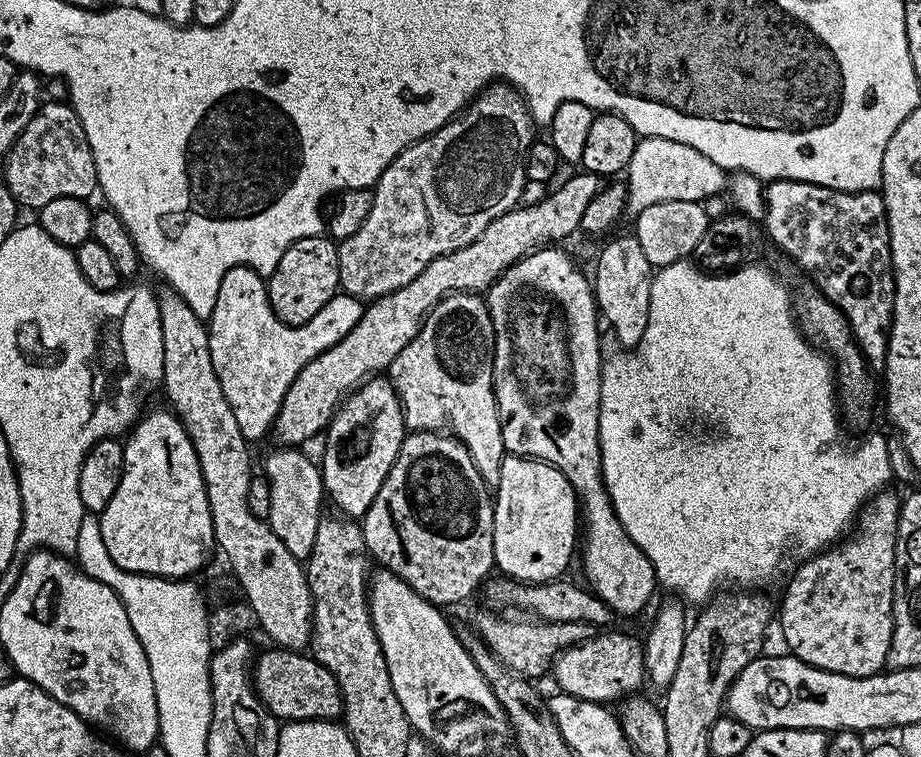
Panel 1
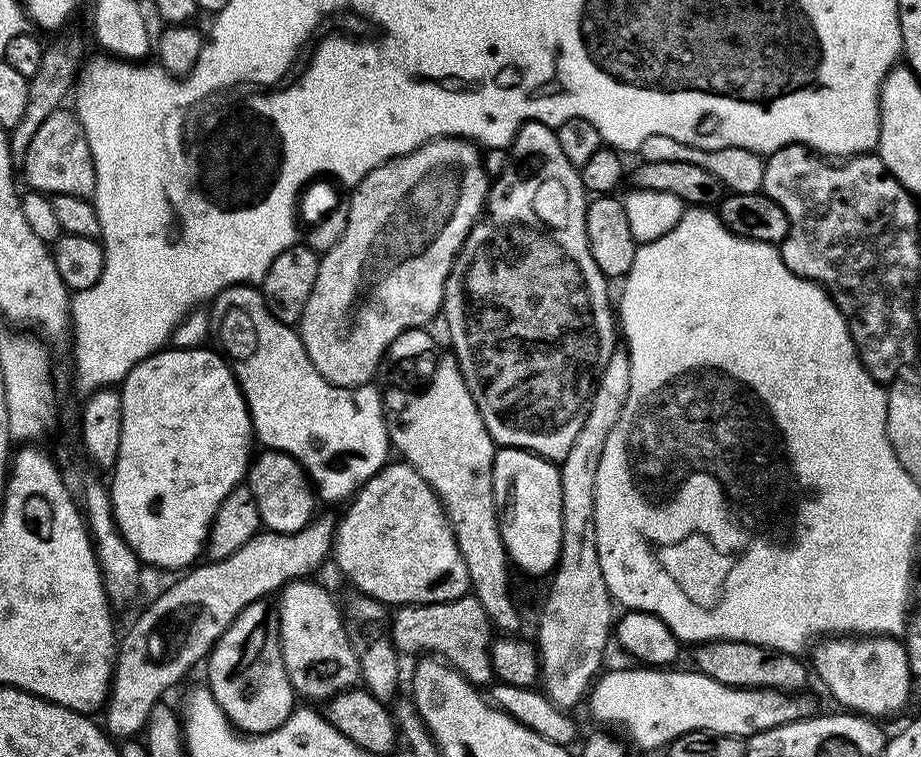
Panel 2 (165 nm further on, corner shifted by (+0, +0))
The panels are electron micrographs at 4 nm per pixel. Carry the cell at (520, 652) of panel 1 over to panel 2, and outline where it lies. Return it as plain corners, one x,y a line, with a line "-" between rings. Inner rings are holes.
469,594
437,604
405,604
393,612
396,613
393,614
392,620
390,616
390,635
397,653
431,654
457,668
471,684
485,686
484,684
493,683
494,625
488,619
482,602
478,602
475,596

